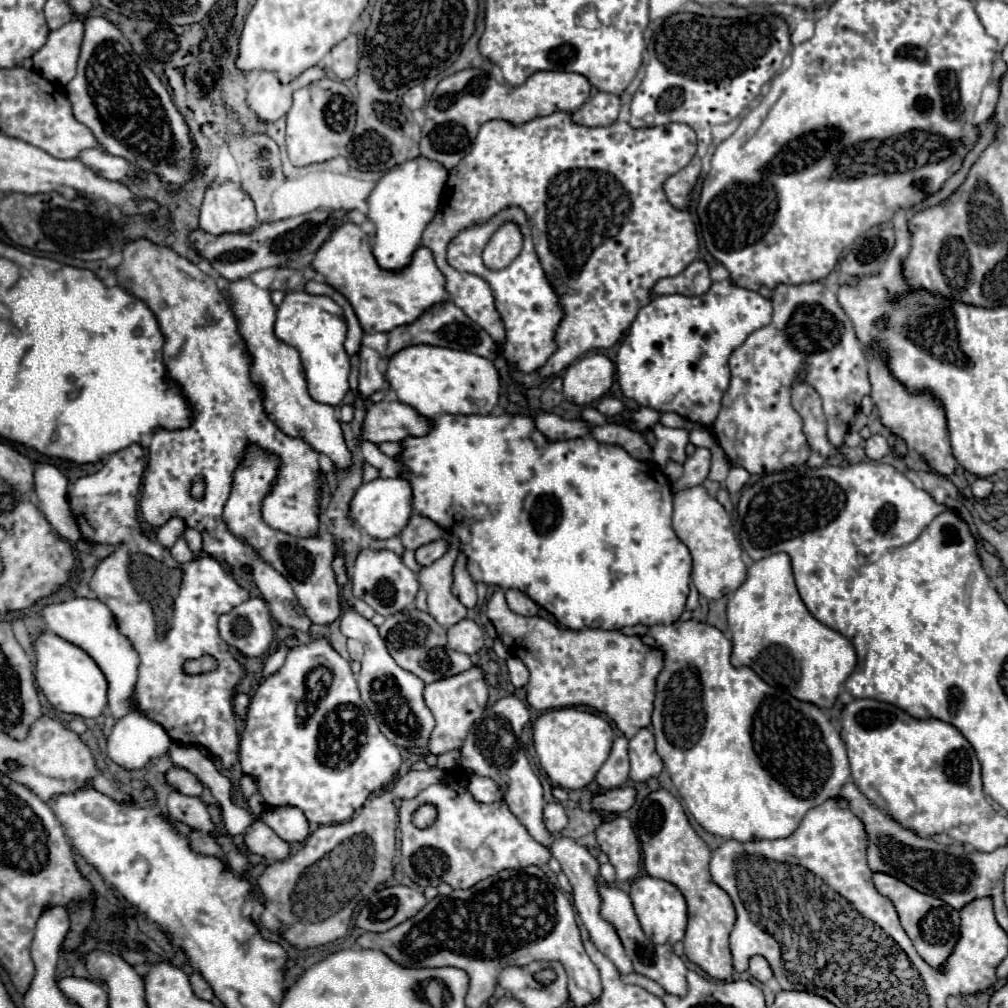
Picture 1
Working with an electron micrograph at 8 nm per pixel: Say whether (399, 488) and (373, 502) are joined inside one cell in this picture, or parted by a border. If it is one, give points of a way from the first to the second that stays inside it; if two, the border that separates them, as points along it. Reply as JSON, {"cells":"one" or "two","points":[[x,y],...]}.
{"cells":"one","points":[[375,505]]}

